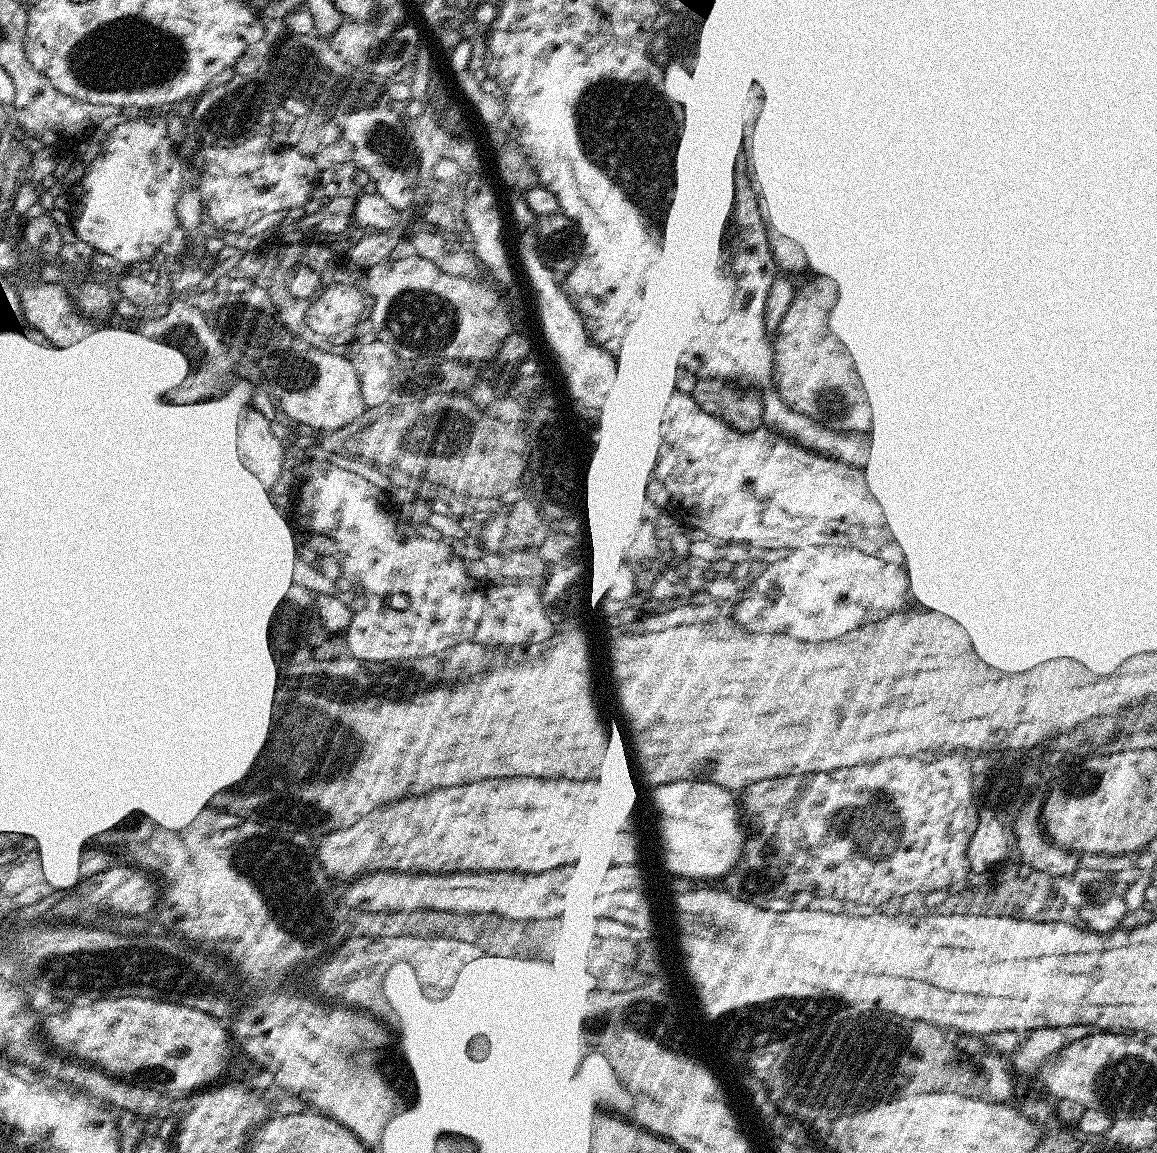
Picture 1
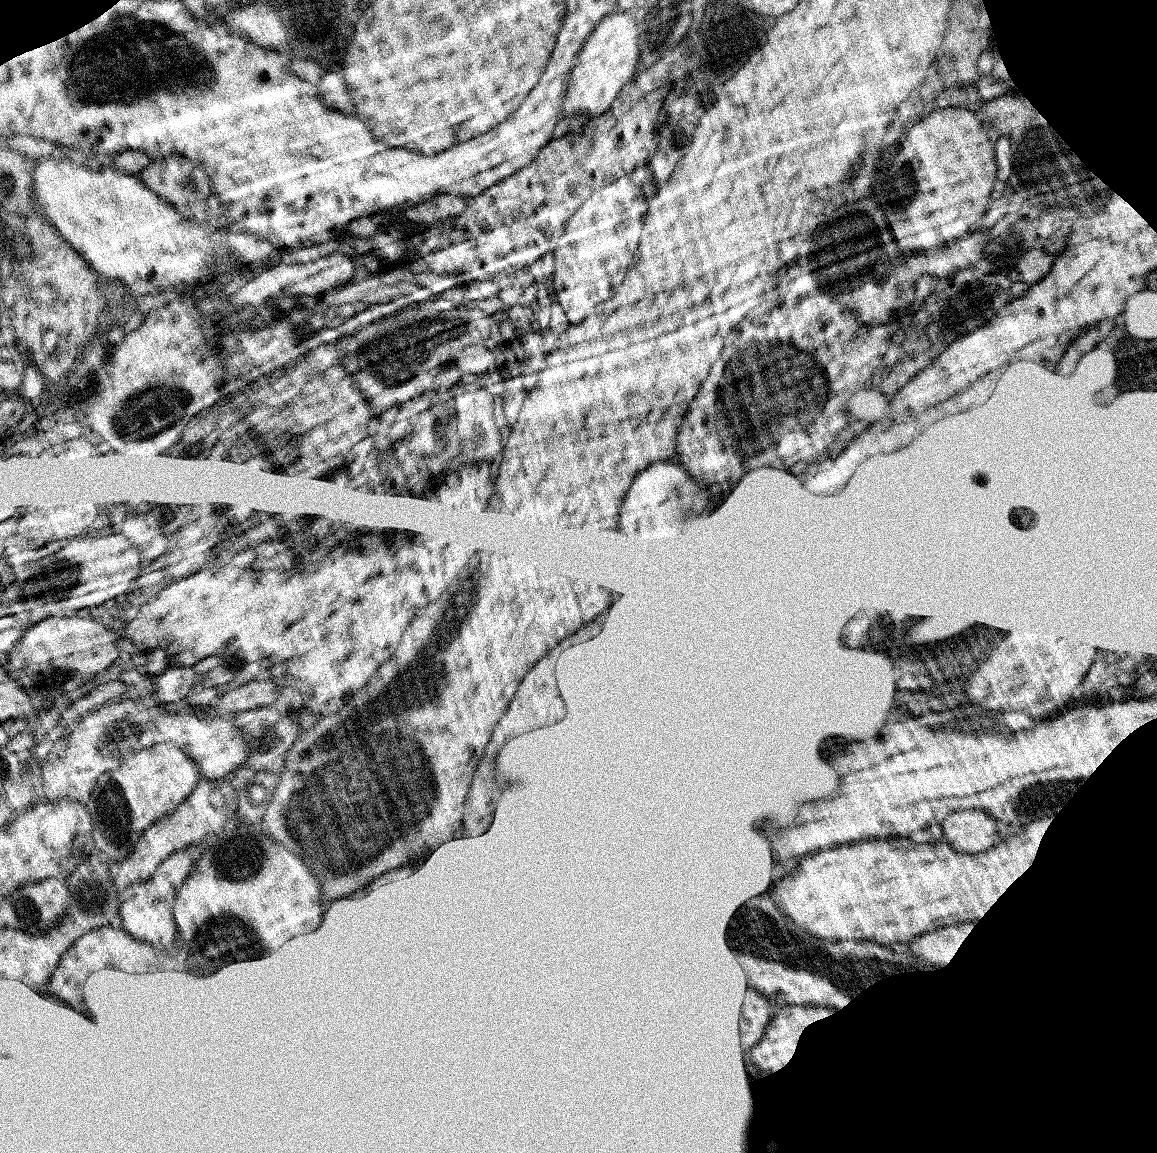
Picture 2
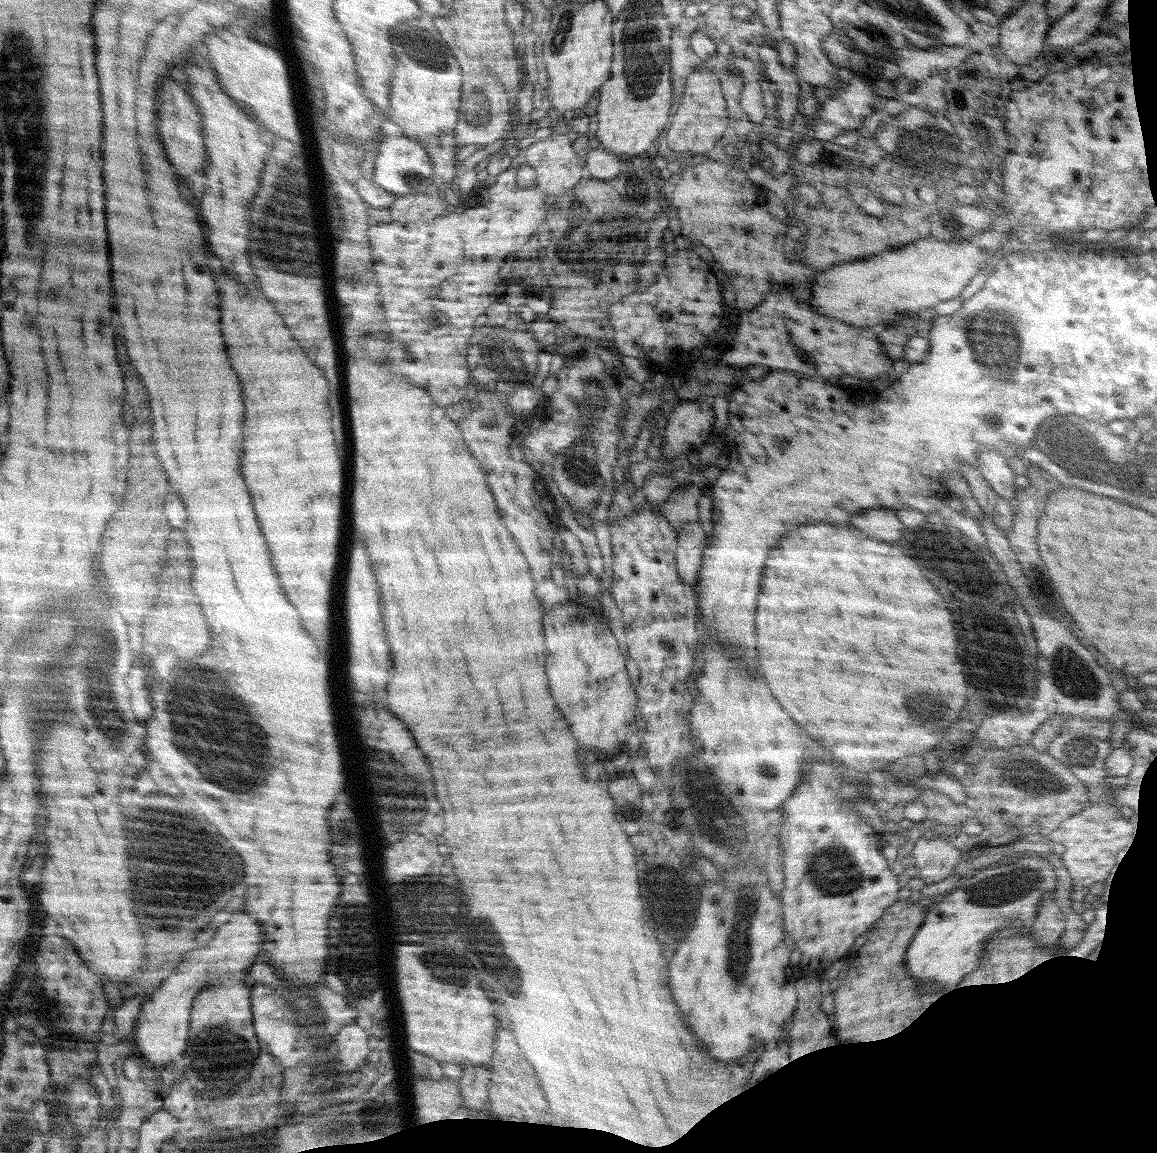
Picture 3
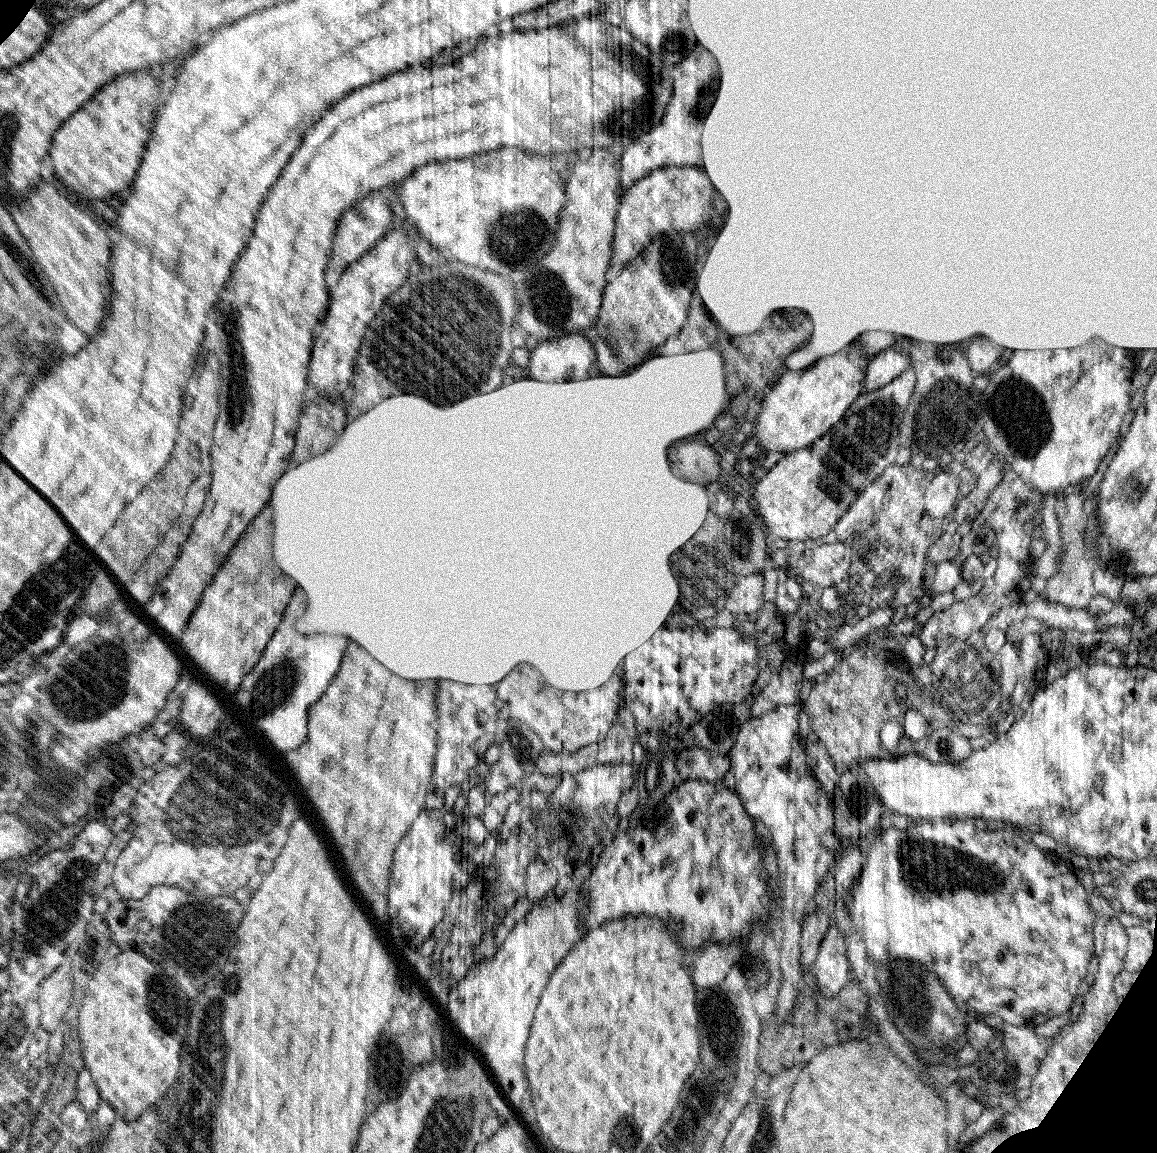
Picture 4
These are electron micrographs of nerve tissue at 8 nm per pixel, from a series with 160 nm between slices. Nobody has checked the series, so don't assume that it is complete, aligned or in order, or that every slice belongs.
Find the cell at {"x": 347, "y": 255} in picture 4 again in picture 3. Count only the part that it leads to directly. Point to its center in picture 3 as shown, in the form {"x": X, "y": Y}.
{"x": 182, "y": 134}

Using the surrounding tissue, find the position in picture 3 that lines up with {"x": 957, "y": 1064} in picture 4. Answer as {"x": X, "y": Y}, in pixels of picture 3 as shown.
{"x": 1137, "y": 468}

